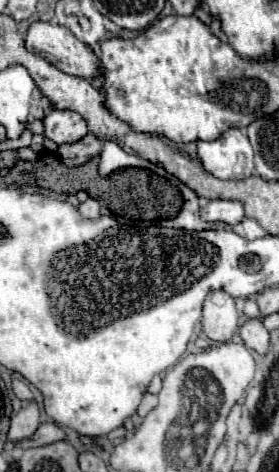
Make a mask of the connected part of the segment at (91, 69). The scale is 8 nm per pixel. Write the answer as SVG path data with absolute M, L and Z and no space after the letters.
M33 22L29 26L25 46L29 52L43 56L65 74L79 78L99 76L95 52L69 28L51 22Z

